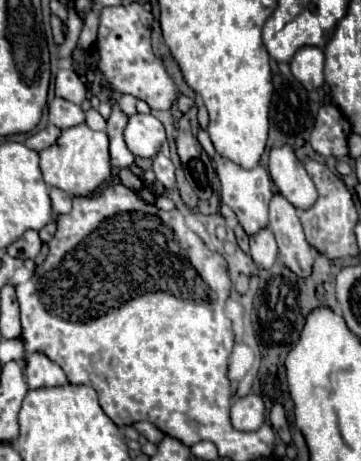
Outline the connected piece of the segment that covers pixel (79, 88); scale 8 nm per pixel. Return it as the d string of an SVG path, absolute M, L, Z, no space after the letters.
M58 70L58 74L56 74L56 96L70 100L74 104L82 104L82 100L86 98L86 88L74 70Z

